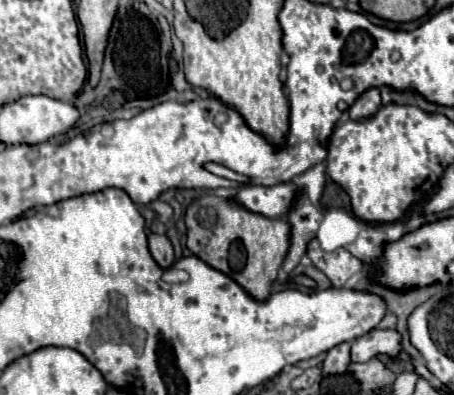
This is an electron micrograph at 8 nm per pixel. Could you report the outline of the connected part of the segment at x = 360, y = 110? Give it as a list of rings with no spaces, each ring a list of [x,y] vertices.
[[[369,89],[349,107],[349,117],[353,121],[371,119],[371,115],[375,115],[375,111],[379,111],[379,107],[381,107],[379,89]]]

